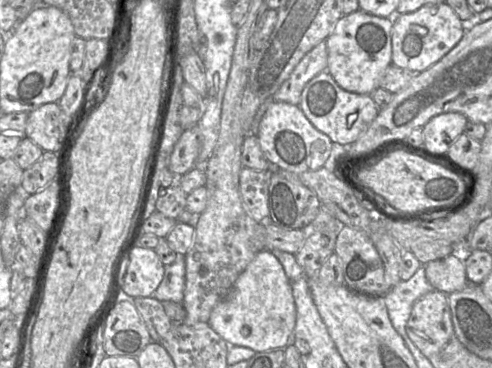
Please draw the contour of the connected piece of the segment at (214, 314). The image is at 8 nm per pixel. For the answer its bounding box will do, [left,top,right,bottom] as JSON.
[208,250,296,352]

